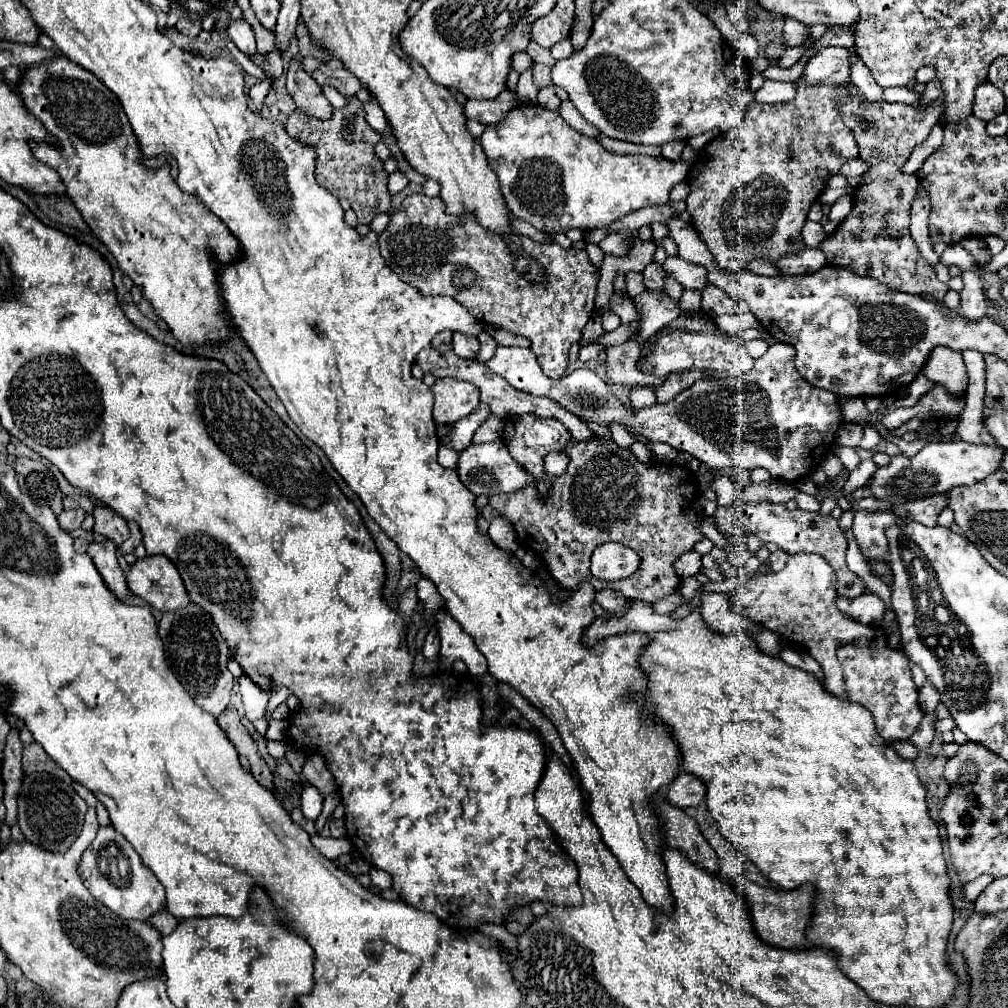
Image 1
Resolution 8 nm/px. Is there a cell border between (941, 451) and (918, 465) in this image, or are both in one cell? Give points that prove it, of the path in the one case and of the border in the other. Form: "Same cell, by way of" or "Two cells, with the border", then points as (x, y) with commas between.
Same cell, by way of (928, 454)

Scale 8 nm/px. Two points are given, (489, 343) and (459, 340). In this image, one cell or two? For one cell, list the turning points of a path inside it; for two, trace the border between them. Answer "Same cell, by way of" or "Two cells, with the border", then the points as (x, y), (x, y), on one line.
Two cells, with the border (474, 359), (474, 357), (478, 354), (478, 351), (480, 350), (480, 342), (478, 337)

